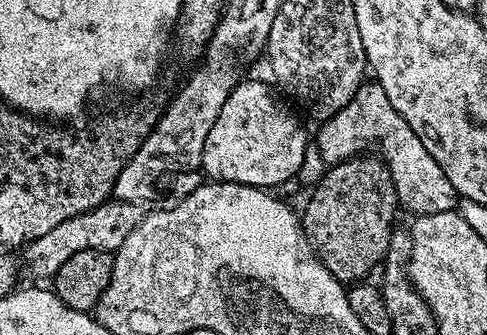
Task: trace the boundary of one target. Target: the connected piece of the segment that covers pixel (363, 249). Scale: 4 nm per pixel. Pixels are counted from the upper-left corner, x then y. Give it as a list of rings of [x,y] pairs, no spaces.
[[[361,154],[331,165],[316,184],[308,205],[302,211],[304,235],[320,263],[341,282],[360,282],[372,267],[383,265],[390,246],[390,234],[397,223],[398,201],[394,180],[384,160],[376,154]]]

